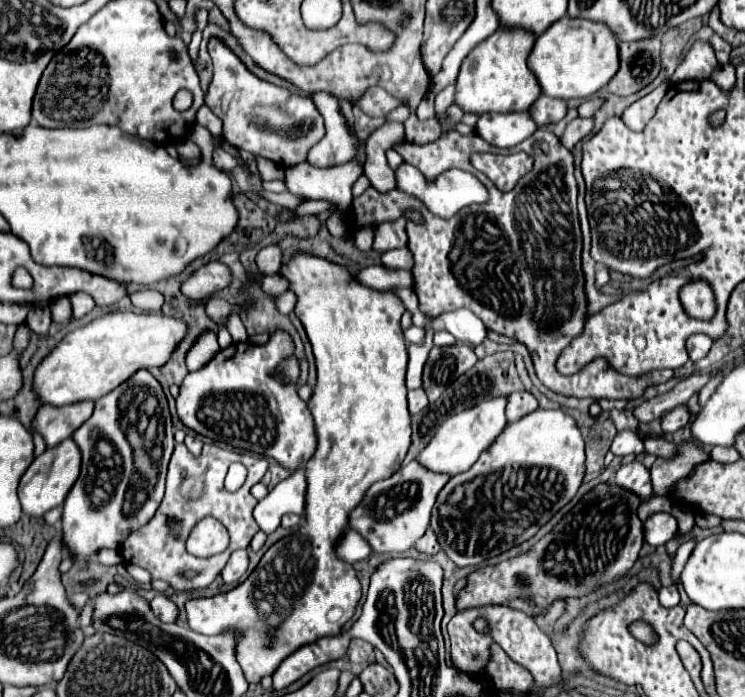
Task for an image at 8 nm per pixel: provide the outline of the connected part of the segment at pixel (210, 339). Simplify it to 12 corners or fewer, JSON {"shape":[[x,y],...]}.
{"shape":[[204,330],[186,354],[190,372],[220,350],[214,330]]}

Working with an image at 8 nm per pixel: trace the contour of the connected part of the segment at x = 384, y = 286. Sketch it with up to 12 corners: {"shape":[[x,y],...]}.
{"shape":[[384,264],[358,272],[358,280],[374,290],[412,288],[410,270]]}

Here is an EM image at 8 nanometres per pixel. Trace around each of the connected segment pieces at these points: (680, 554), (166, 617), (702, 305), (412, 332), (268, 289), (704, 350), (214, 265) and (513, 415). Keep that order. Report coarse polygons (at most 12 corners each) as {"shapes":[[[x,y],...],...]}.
{"shapes":[[[694,539],[679,546],[673,556],[671,576],[678,584],[680,573],[695,546]],[[164,594],[150,600],[162,622],[174,622],[178,616],[176,604]],[[706,280],[680,288],[684,310],[700,320],[716,312],[714,290]],[[418,326],[404,330],[408,344],[422,344],[426,330]],[[280,274],[265,276],[262,291],[270,296],[288,290],[286,280]],[[704,334],[686,340],[692,362],[708,354],[712,340]],[[214,260],[200,266],[182,286],[190,300],[220,292],[230,270]],[[526,390],[508,396],[508,422],[524,418],[538,408]]]}

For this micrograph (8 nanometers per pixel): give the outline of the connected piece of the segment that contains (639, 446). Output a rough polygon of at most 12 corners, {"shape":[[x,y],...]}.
{"shape":[[620,432],[612,442],[614,456],[646,454],[642,438]]}

